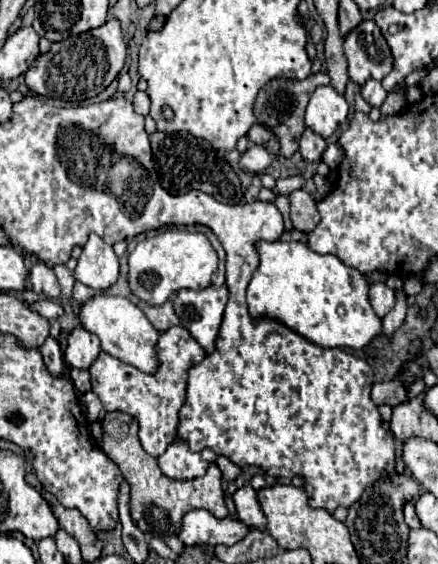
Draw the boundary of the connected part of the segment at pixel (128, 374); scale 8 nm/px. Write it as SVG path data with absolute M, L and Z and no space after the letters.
M172 326L166 332L162 332L156 342L156 360L158 360L156 374L144 374L134 366L128 366L118 358L112 358L106 352L100 352L96 362L90 366L92 392L100 398L104 410L120 410L136 418L140 424L138 436L140 436L142 448L150 456L158 458L160 454L166 452L168 444L176 438L178 410L184 404L186 372L188 368L200 364L204 358L206 358L204 350L192 338L192 334L184 326Z

